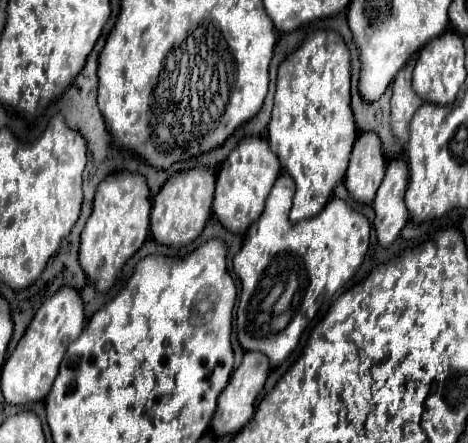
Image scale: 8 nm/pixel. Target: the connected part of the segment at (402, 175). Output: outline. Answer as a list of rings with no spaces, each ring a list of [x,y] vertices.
[[[396,158],[388,162],[386,176],[378,188],[376,200],[374,200],[374,226],[378,244],[382,248],[388,248],[400,234],[400,230],[408,222],[408,210],[404,206],[404,194],[408,186],[408,166],[402,158]]]

